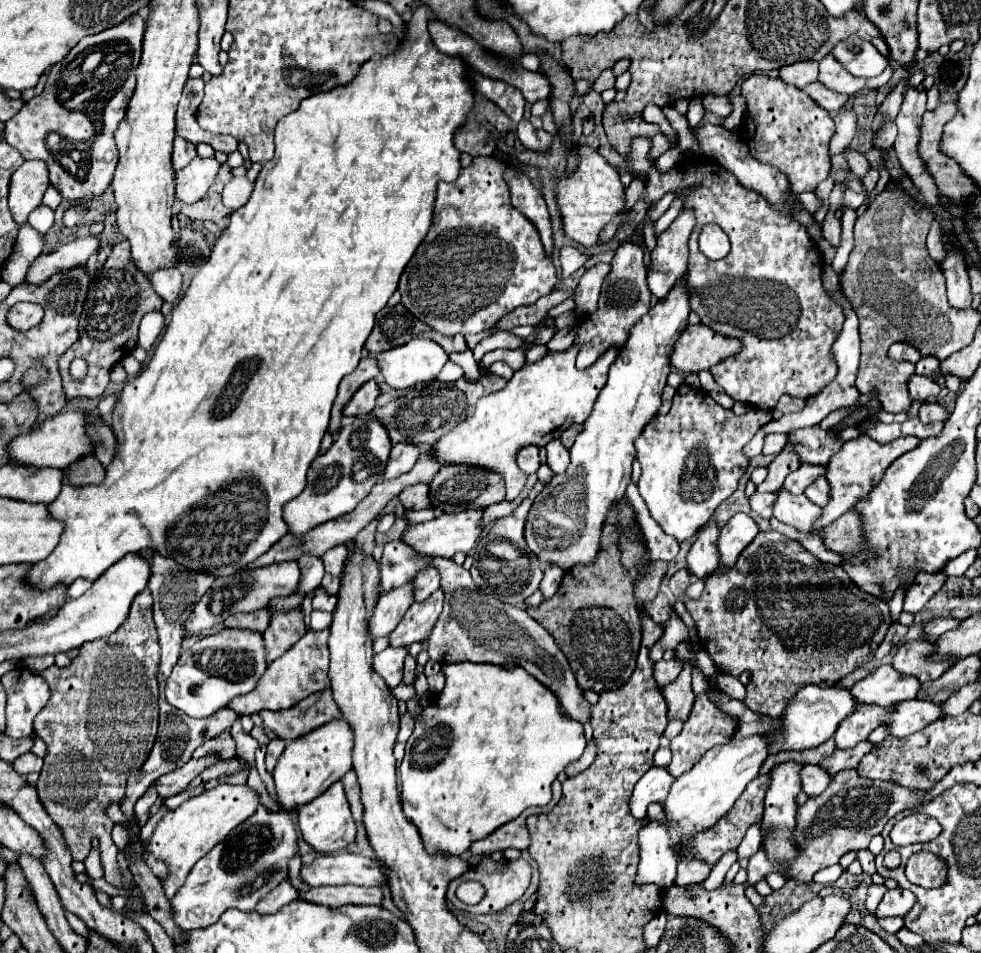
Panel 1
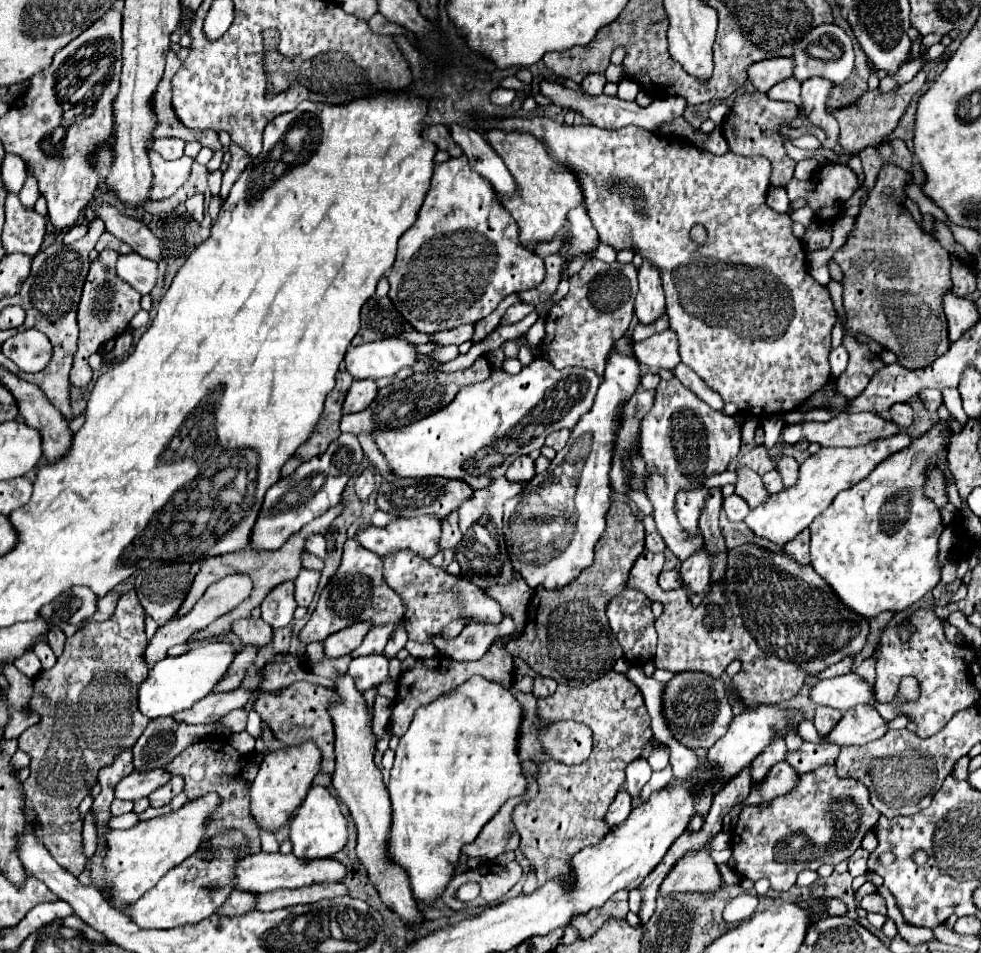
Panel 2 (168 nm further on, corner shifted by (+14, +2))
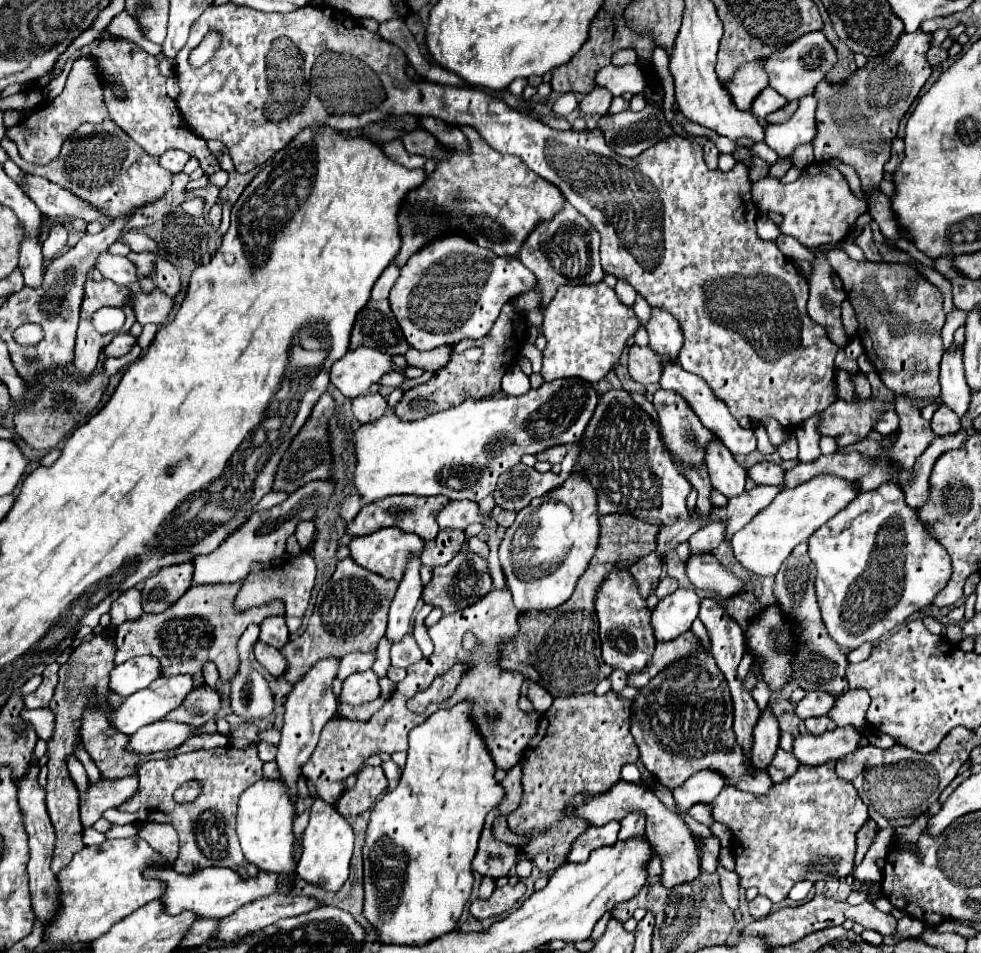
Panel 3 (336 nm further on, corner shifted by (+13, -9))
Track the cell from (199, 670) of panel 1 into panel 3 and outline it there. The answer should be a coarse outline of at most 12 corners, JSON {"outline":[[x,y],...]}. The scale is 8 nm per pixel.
{"outline":[[189,675],[155,679],[111,711],[117,733],[161,721],[193,691]]}

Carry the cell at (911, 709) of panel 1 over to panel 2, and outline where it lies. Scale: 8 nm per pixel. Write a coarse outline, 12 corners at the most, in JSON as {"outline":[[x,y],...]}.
{"outline":[[872,706],[848,710],[824,738],[838,746],[860,746],[888,730]]}

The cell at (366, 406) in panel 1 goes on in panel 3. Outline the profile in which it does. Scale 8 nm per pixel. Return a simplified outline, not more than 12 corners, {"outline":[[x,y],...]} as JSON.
{"outline":[[375,391],[353,401],[359,423],[377,421],[387,401]]}

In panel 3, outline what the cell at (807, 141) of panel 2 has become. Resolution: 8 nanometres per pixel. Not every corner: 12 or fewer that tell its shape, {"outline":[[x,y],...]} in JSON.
{"outline":[[799,145],[793,153],[793,165],[803,169],[813,163],[813,145]]}

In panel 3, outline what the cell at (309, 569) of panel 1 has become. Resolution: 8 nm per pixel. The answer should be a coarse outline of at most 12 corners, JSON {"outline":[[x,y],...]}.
{"outline":[[269,617],[259,641],[281,649],[289,641],[285,617]]}

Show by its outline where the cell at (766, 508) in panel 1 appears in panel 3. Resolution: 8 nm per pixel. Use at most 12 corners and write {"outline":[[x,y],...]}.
{"outline":[[711,523],[689,537],[689,551],[711,553],[721,545],[723,523]]}

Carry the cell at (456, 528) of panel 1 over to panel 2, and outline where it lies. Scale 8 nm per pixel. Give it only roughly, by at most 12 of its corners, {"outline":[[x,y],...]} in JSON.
{"outline":[[398,518],[366,526],[358,542],[386,556],[402,548],[432,558],[442,520]]}

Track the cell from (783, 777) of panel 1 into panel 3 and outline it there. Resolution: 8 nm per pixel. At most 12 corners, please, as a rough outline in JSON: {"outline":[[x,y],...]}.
{"outline":[[769,705],[751,735],[755,767],[779,749],[779,723]]}

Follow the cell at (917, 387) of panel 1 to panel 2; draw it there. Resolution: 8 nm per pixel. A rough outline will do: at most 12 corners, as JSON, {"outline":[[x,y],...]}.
{"outline":[[922,390],[918,398],[930,412],[942,404],[940,390]]}

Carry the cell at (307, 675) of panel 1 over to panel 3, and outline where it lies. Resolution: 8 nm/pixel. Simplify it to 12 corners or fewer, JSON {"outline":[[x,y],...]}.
{"outline":[[155,721],[129,737],[127,751],[149,755],[177,749],[195,729]]}

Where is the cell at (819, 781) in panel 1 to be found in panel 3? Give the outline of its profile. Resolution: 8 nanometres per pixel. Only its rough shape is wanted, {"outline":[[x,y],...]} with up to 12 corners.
{"outline":[[711,651],[657,673],[631,701],[631,735],[665,787],[711,769],[771,789],[733,733]]}

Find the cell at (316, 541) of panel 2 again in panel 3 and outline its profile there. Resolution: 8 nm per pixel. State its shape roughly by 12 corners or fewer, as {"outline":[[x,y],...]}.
{"outline":[[301,521],[295,537],[303,551],[309,551],[315,523]]}

